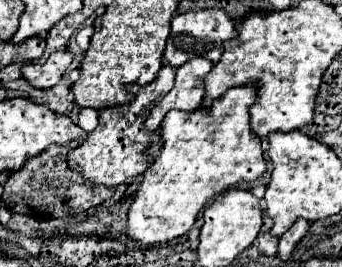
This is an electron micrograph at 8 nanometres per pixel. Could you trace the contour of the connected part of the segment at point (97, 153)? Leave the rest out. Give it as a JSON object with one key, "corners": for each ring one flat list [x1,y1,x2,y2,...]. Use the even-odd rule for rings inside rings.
{"corners":[[165,64,157,78,147,86,131,86,133,100,129,104,117,108,105,108,99,112,99,126,81,142,69,156,67,164,71,170,77,170,85,180,95,184,105,184,109,188,117,188,121,184,131,184,139,174,149,166,149,156,153,158,161,146,157,132,145,130,145,118,149,110,173,88,175,68]]}

